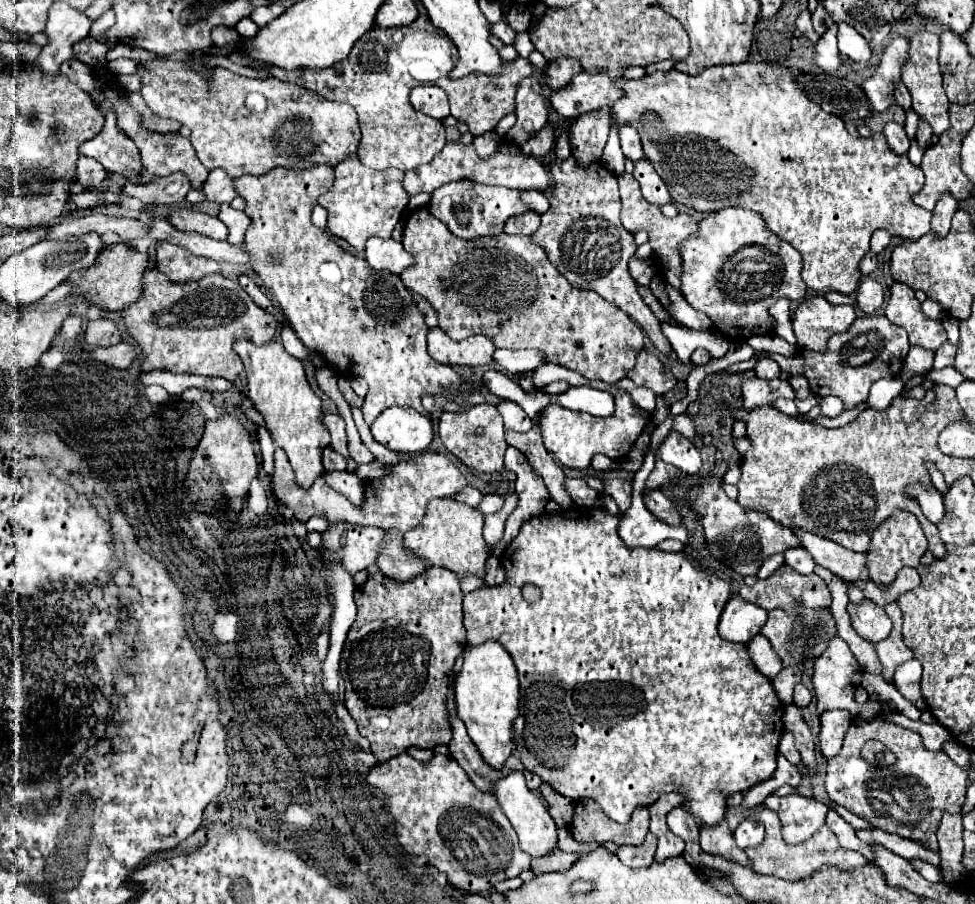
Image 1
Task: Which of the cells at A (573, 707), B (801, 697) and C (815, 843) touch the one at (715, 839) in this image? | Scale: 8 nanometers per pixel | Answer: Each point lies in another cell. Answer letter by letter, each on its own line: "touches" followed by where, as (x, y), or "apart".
A: touches (712, 825)
B: apart
C: touches (747, 858)

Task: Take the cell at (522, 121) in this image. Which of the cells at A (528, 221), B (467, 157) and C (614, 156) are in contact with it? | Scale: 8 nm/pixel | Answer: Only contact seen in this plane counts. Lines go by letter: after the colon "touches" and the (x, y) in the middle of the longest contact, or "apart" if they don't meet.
A: apart
B: touches (512, 142)
C: apart

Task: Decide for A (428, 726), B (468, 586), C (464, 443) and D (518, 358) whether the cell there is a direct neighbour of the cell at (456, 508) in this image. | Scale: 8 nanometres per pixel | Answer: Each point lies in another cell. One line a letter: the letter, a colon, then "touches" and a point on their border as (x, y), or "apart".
A: touches (447, 569)
B: touches (472, 576)
C: apart
D: apart

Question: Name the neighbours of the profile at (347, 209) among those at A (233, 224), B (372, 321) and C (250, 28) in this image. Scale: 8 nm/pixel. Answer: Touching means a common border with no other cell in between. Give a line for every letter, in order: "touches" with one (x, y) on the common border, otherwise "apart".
A: apart
B: touches (330, 187)
C: apart

